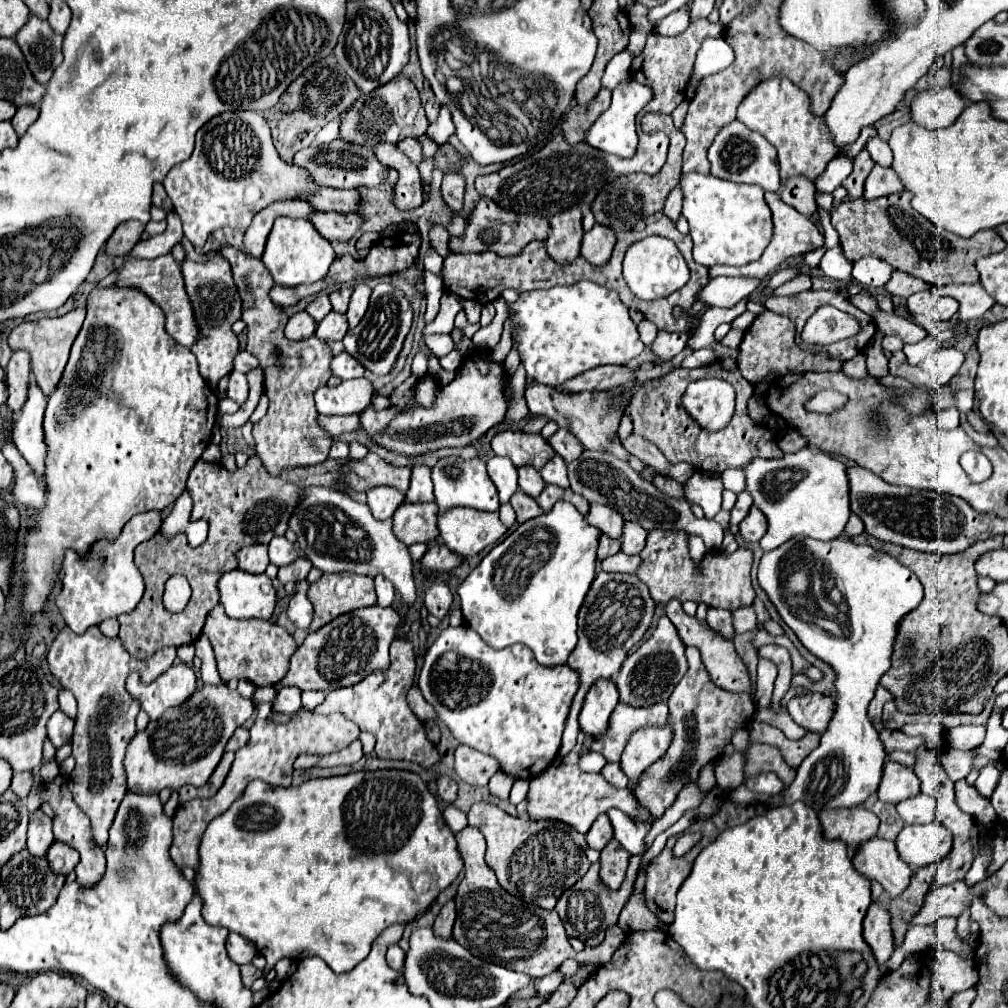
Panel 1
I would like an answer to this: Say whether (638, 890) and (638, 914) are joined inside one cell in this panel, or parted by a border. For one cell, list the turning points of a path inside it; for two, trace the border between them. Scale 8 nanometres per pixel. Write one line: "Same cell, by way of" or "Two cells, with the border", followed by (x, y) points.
Same cell, by way of (637, 902)

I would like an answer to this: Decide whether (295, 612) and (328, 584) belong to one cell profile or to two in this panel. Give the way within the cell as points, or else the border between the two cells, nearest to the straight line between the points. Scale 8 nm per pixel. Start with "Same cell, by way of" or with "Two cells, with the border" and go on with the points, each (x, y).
Two cells, with the border (309, 630), (310, 624), (313, 620), (313, 604), (312, 602), (310, 602), (310, 599), (308, 598), (308, 590), (311, 585)

